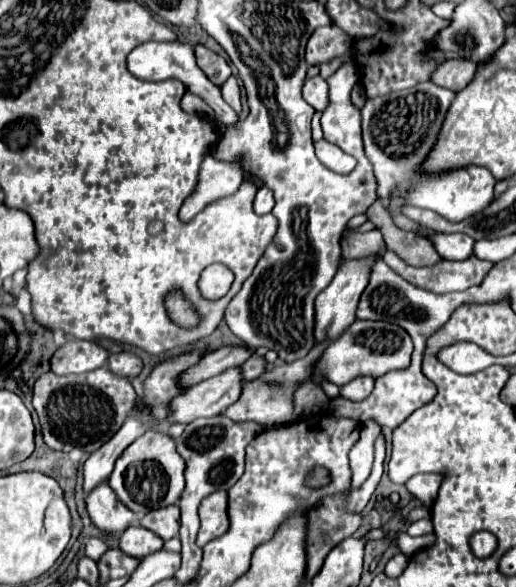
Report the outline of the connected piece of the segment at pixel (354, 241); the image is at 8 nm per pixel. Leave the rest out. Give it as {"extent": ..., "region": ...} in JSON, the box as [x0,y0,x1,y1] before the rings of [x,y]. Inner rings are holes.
{"extent":[341,229,387,259],"region":[[[379,229],[367,231],[367,233],[351,233],[347,231],[341,241],[341,255],[343,259],[361,259],[369,257],[371,253],[385,253],[387,245],[383,241],[383,235]]]}

